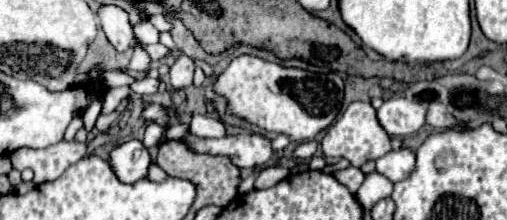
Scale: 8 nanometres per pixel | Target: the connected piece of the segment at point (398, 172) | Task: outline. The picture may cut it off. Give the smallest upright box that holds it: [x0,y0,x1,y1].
[376,147,416,183]

